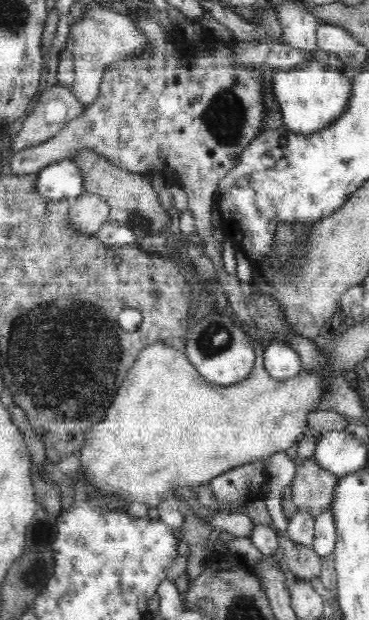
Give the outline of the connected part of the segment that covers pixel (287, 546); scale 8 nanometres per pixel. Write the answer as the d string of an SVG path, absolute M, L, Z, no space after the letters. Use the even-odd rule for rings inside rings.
M288 537L280 538L279 558L286 564L287 570L302 581L320 577L322 557L311 547L294 544Z

